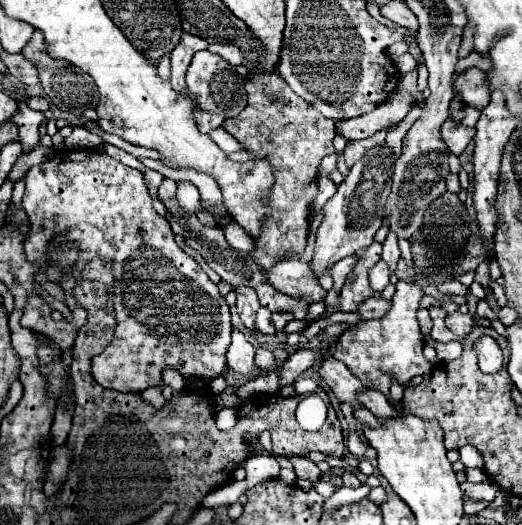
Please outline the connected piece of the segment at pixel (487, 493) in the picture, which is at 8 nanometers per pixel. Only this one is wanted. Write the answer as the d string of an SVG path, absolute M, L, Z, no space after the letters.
M488 479L488 481L482 481L482 483L470 483L470 481L464 481L460 483L462 491L466 495L470 495L472 499L478 499L478 501L488 501L492 503L494 501L494 495L496 495L496 485Z

